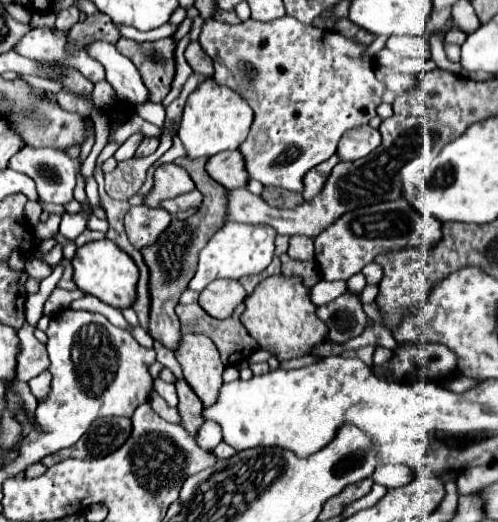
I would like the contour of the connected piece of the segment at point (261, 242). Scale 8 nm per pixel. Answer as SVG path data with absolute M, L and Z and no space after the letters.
M227 222L217 234L205 244L205 248L199 252L199 264L197 272L189 282L189 288L195 292L203 292L207 284L211 284L217 278L243 278L251 274L261 274L273 258L275 248L275 230L261 224L239 224L239 222Z

